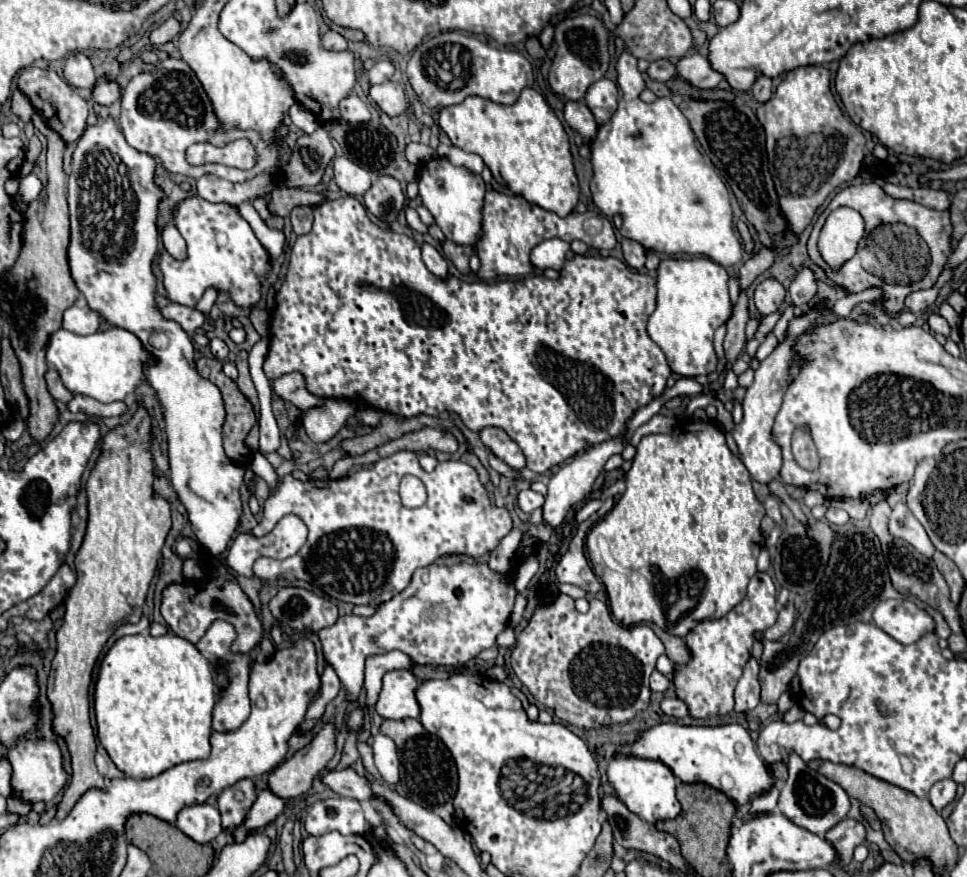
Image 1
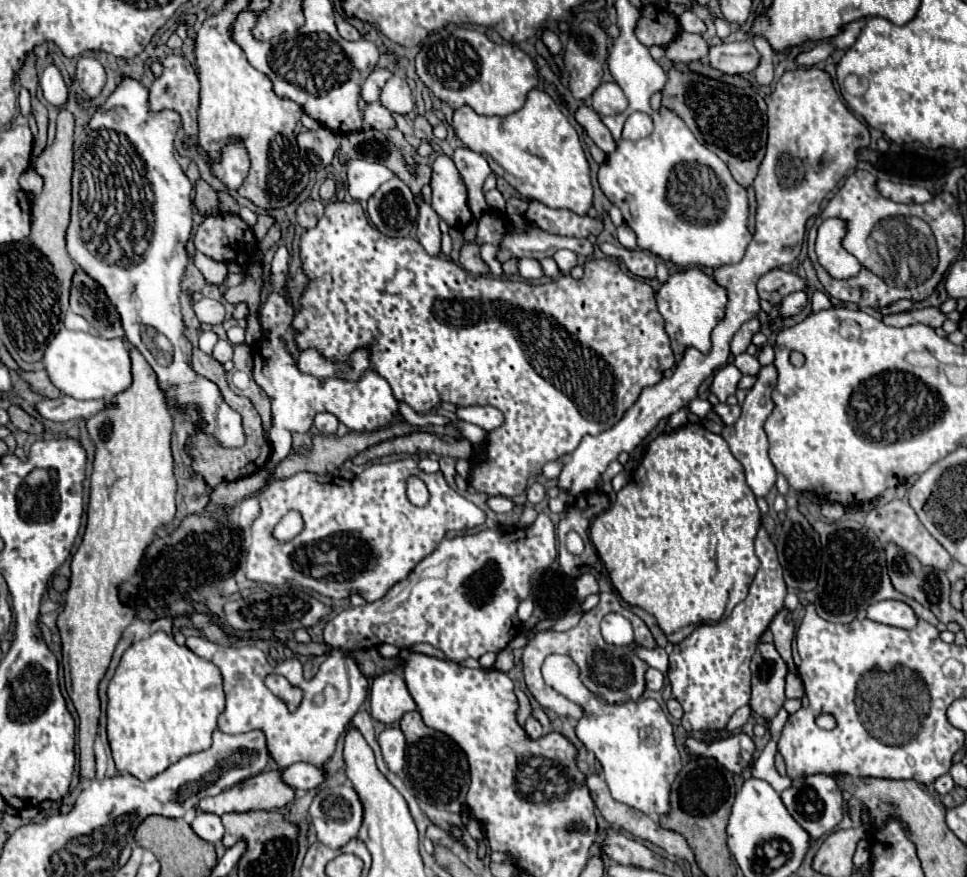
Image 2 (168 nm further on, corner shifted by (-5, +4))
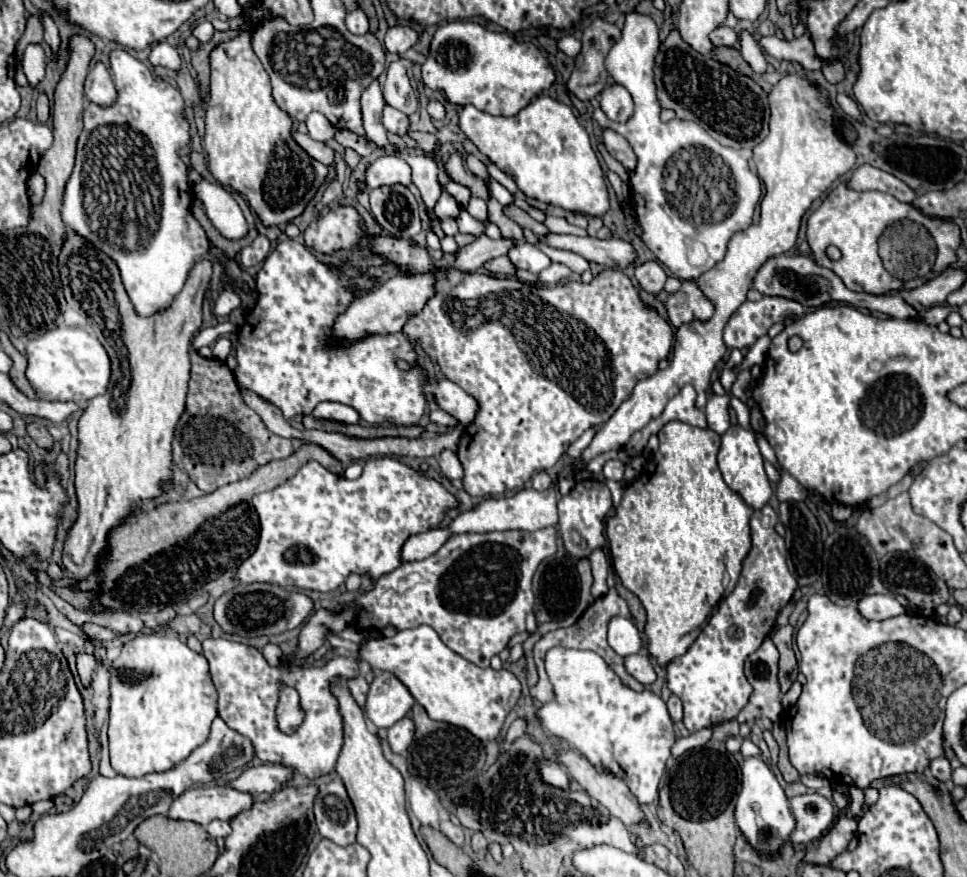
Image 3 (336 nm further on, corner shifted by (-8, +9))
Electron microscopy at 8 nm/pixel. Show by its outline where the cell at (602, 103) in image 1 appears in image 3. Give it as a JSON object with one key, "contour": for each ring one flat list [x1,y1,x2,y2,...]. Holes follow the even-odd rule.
{"contour":[[610,84,602,90,600,106,602,106,604,114,616,122,626,122,634,110,630,92,620,84]]}

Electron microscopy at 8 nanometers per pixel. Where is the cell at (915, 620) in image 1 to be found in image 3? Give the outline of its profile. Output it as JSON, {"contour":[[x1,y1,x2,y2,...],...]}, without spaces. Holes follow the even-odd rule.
{"contour":[[884,594,862,598,858,602,858,610,868,620,886,620,886,618,894,618,906,612,906,608,894,596,884,596]]}

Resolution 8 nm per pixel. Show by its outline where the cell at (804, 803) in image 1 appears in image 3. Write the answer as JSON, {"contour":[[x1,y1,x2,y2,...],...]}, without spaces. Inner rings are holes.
{"contour":[[800,794,790,798,790,810,796,818,796,832,792,844,812,844,816,842,834,822,834,808,822,794]]}

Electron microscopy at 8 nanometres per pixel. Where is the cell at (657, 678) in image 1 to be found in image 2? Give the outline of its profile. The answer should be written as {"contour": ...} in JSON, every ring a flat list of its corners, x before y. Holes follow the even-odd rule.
{"contour":[[649,667,647,673,645,673,645,683,647,683,647,689,661,691,661,687,663,687,663,673]]}

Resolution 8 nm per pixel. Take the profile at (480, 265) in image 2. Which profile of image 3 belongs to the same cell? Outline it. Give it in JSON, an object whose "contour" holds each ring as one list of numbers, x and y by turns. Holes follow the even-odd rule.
{"contour":[[500,256,500,258,488,260,488,262,484,264,484,268,486,268,490,274,500,274,500,276,510,276,510,274,514,274,514,266,510,264,508,256]]}

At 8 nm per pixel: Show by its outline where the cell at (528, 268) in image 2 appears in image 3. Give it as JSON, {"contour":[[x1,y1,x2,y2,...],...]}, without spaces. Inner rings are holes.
{"contour":[[524,242,524,244,514,246,508,252,508,258,510,258,510,262,514,266,524,268,524,270,528,270,532,274,538,274,538,272,542,272,544,268,550,266,550,258,538,246,534,246,530,242]]}

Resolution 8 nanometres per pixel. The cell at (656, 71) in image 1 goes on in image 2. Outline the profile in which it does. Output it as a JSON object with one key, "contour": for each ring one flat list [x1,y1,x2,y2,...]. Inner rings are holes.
{"contour":[[681,33,681,35,677,35,675,41,667,47,667,57,673,63,707,59,707,53,709,53,707,41,701,35,693,35,693,33]]}

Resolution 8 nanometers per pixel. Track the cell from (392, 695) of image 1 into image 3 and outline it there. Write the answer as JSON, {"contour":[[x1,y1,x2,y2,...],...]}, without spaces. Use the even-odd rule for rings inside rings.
{"contour":[[374,671,374,682,366,698,366,716,376,728,390,728,412,708,410,690,390,672]]}

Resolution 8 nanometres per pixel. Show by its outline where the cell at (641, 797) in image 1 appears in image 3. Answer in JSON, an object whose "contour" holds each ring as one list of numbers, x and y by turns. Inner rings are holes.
{"contour":[[552,648,546,654,546,672,556,698,538,710,544,730,564,738,594,766,600,764,612,774,616,770,616,776,626,782,640,804,656,802,660,778,676,742,666,702,650,690,634,692,624,686,612,668,590,650]]}

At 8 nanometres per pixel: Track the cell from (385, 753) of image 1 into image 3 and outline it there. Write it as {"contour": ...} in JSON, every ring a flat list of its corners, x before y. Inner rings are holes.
{"contour":[[402,718,394,726,388,728,388,738,386,740,388,740,394,754,402,754,410,746,412,738,414,738,414,724,412,724,410,718]]}

